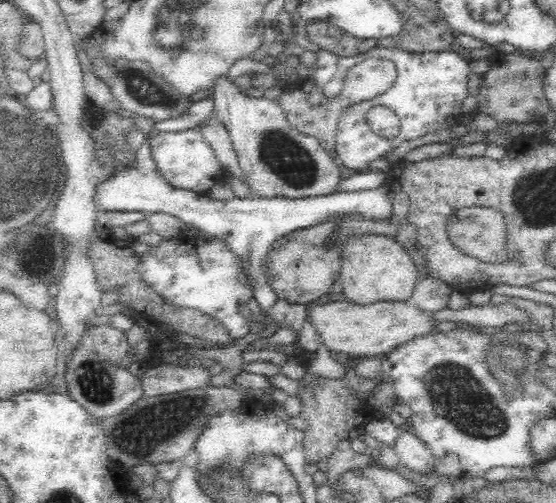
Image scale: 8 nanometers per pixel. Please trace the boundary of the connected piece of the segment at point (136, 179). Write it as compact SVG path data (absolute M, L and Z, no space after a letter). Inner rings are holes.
M144 142L138 149L138 162L135 168L127 167L115 171L95 186L93 200L99 211L125 210L141 211L146 214L165 212L176 216L188 226L195 226L207 233L227 240L229 247L243 257L244 268L249 281L255 287L255 299L261 308L266 322L270 318L265 315L278 301L277 293L268 285L262 268L265 254L272 244L284 234L304 229L305 227L323 224L335 216L343 214L360 216L369 222L387 222L394 218L393 200L395 187L383 183L377 188L366 188L354 191L335 191L331 194L305 198L267 198L255 193L247 198L233 197L230 200L211 200L208 194L195 190L186 190L172 186L159 172L157 161L151 153L150 144ZM249 261L249 264L246 262Z

